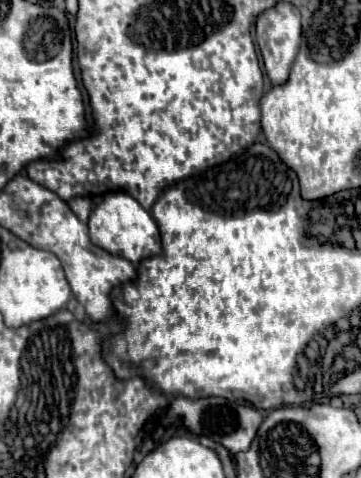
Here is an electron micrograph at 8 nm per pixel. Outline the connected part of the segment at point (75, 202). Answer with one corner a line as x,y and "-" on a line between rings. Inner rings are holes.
75,197
69,201
69,207
83,223
87,223
89,213
91,213
91,199
89,197

